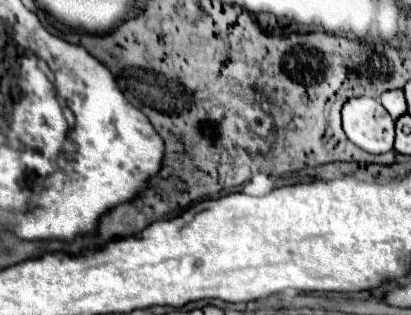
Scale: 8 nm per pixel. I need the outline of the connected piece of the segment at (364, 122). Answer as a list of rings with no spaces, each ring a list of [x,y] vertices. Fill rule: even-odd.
[[[349,99],[343,105],[343,131],[351,143],[367,153],[387,153],[393,149],[395,125],[377,99]]]

